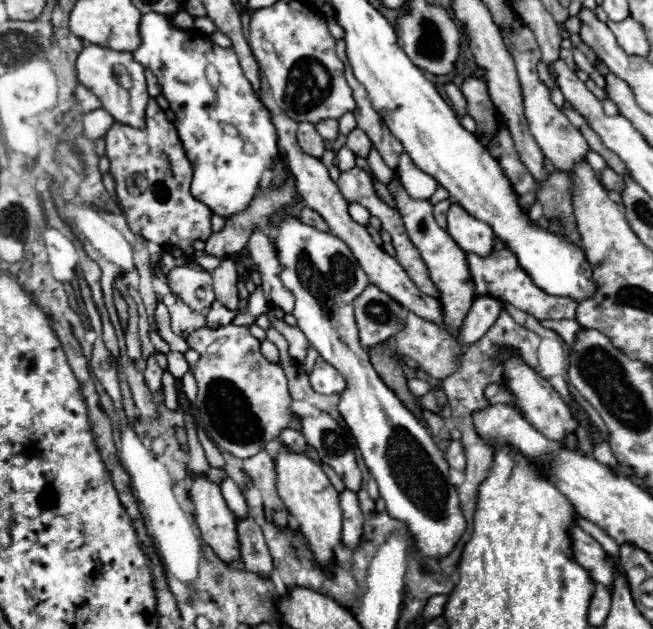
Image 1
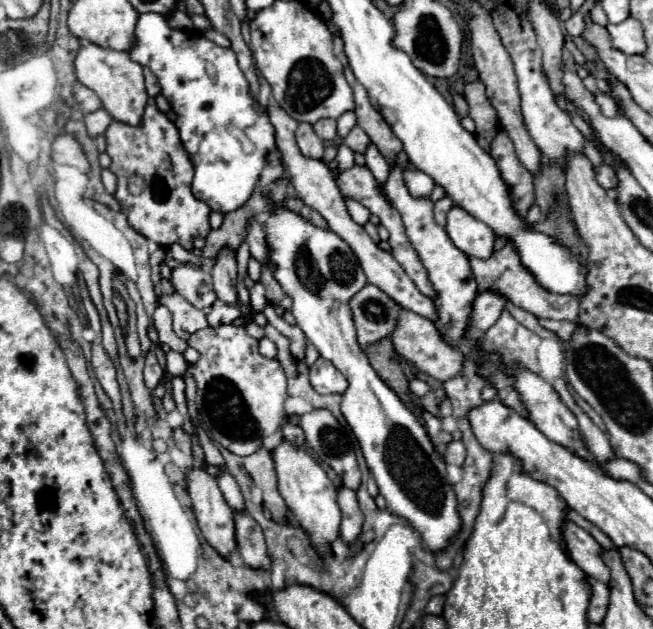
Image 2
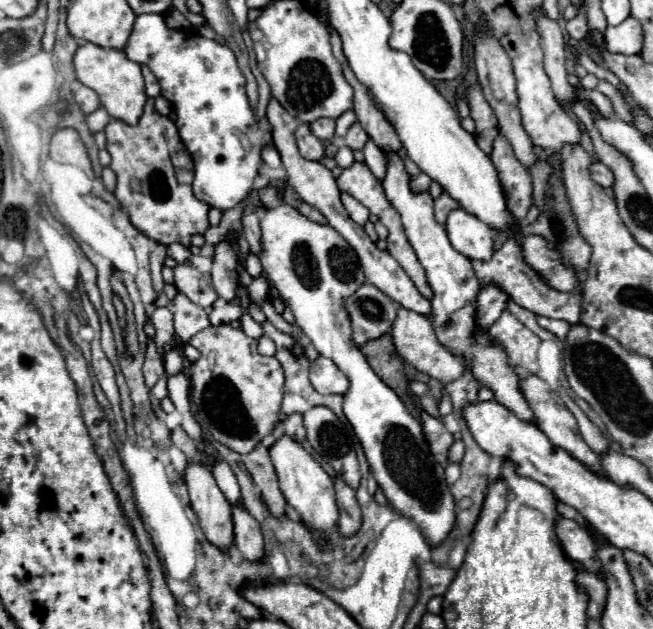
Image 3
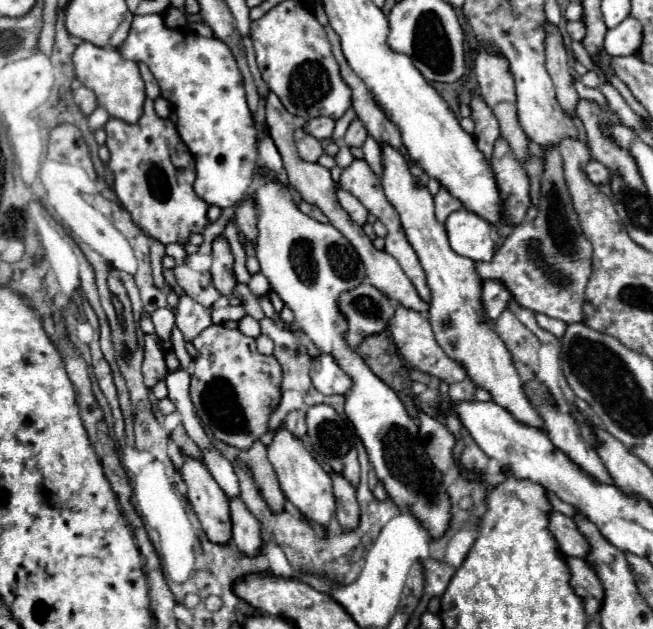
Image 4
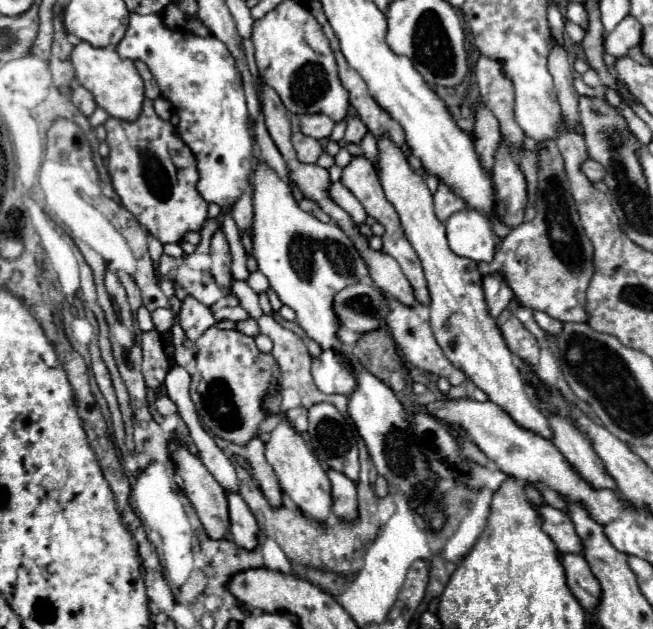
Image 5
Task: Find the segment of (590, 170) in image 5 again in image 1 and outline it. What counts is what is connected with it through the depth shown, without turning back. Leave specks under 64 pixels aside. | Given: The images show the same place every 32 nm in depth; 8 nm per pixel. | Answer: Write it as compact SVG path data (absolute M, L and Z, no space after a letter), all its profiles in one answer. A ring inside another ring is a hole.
M610 168L604 170L602 184L604 184L606 190L614 190L614 192L622 192L622 190L624 190L624 180L622 180L616 172L612 172Z

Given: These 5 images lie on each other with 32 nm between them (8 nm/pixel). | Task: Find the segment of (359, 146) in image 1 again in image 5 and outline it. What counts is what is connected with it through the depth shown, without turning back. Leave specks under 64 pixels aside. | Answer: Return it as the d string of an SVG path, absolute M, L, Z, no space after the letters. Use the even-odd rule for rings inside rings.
M348 118L348 128L346 128L346 136L344 142L348 144L360 144L360 140L366 136L366 126L360 118Z

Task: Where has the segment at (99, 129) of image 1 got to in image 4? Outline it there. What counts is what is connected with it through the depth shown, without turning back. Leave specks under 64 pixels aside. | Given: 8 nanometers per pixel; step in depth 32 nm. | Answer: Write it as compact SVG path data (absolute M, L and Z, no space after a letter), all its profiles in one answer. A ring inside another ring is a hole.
M96 108L90 116L88 116L88 126L90 126L90 130L94 132L94 130L98 130L98 128L104 128L104 124L108 122L108 112L104 110L104 108Z

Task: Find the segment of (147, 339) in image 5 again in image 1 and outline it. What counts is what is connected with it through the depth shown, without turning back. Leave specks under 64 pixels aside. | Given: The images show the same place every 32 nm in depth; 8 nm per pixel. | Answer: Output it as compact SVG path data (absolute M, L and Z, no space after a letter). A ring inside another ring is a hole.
M150 356L148 358L148 366L146 366L146 386L148 388L162 388L162 374L164 374L164 370L158 366L158 362L156 362L156 358L154 356Z

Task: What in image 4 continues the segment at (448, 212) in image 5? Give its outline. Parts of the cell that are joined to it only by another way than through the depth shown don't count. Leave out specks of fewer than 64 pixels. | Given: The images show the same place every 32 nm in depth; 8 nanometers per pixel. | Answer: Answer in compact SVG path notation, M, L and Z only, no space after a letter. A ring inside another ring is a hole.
M440 188L438 196L434 198L434 204L436 204L436 220L442 222L442 224L446 222L446 218L448 218L450 212L462 208L462 202L456 200L446 188Z

